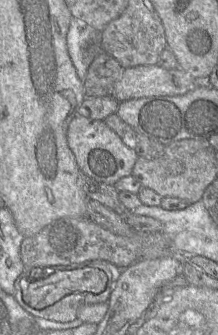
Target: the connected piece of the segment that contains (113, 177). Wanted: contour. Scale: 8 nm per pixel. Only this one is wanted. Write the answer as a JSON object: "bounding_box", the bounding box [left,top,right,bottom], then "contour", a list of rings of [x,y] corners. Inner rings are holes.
{"bounding_box":[66,113,138,185],"contour":[[[77,113],[68,125],[66,139],[79,170],[88,177],[114,185],[122,177],[132,174],[138,158],[136,152],[127,147],[103,120],[86,118]]]}

